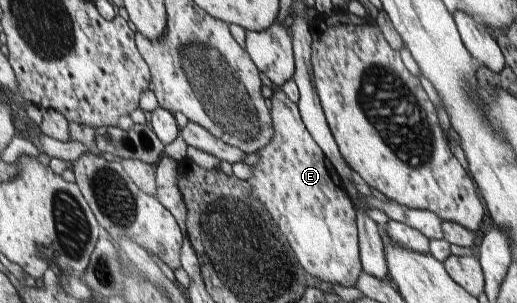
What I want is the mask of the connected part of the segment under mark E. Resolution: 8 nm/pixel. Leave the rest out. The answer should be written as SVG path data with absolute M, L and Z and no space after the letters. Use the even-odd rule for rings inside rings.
M282 90L274 92L271 100L274 136L259 149L259 161L251 166L252 175L247 181L252 187L252 196L262 202L278 224L302 268L330 285L354 287L362 275L359 234L356 234L356 212L342 178L308 133L299 106Z

